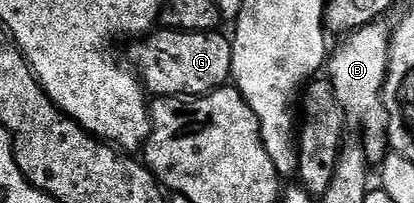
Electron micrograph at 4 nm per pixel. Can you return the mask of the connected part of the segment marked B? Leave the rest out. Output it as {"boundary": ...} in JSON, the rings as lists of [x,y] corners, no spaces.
{"boundary":[[[374,24],[361,30],[352,31],[337,51],[332,51],[327,62],[327,78],[333,83],[338,94],[339,104],[345,110],[346,119],[361,129],[365,154],[370,163],[380,164],[385,161],[389,145],[389,117],[385,111],[383,91],[385,78],[389,75],[390,27]]]}

